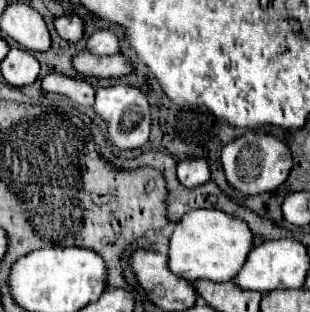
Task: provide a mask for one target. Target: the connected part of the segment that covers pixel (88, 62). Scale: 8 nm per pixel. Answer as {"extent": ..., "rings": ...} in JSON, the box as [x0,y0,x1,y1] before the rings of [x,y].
{"extent":[71,52,131,78],"rings":[[[79,52],[71,64],[81,76],[95,76],[95,78],[117,78],[131,72],[129,60],[125,60],[119,54],[95,56],[91,52]]]}

